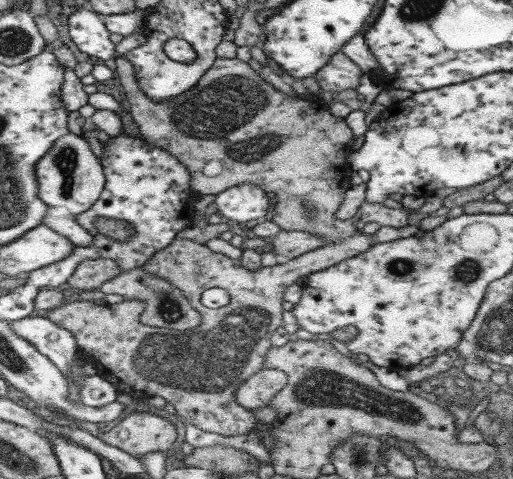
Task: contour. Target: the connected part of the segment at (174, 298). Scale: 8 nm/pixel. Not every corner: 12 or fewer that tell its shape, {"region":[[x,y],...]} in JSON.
{"region":[[143,268],[100,291],[146,304],[147,326],[186,332],[203,323],[181,289]]}

